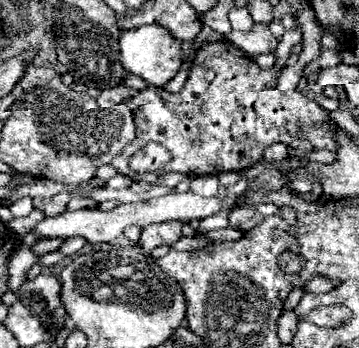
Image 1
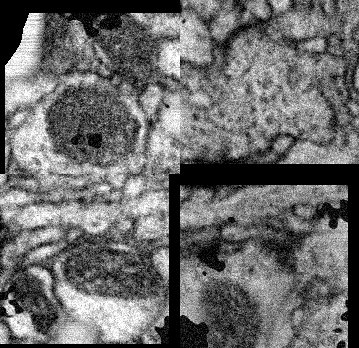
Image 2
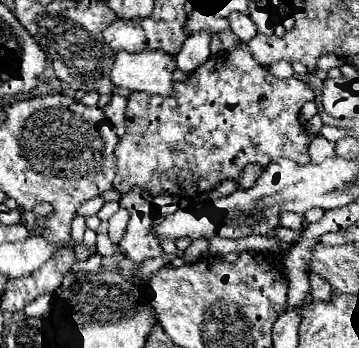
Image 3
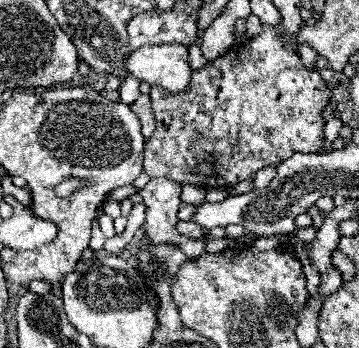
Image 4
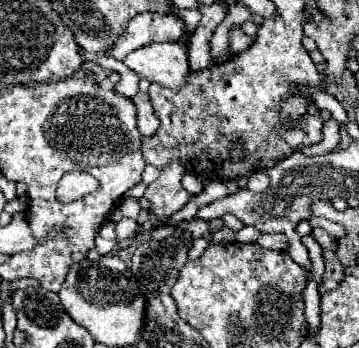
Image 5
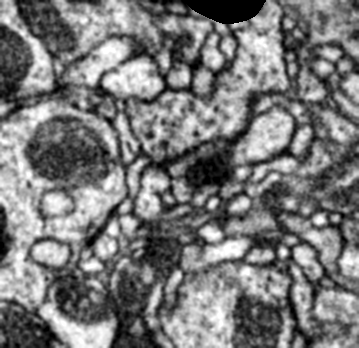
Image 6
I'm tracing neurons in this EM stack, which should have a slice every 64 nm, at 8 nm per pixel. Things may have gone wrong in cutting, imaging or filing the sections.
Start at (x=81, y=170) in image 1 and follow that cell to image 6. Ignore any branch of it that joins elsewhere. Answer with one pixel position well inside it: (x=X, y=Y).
(x=48, y=146)

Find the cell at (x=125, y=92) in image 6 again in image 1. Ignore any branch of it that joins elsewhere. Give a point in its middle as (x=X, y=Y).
(x=153, y=53)

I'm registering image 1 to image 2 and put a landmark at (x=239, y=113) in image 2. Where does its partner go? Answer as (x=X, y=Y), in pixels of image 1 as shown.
(x=230, y=123)

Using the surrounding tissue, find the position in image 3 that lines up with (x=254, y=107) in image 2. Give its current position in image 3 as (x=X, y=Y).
(x=226, y=135)

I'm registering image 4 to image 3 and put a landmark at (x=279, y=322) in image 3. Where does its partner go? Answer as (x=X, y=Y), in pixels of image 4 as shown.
(x=300, y=311)

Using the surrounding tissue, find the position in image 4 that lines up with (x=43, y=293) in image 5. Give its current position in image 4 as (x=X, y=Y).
(x=45, y=297)

